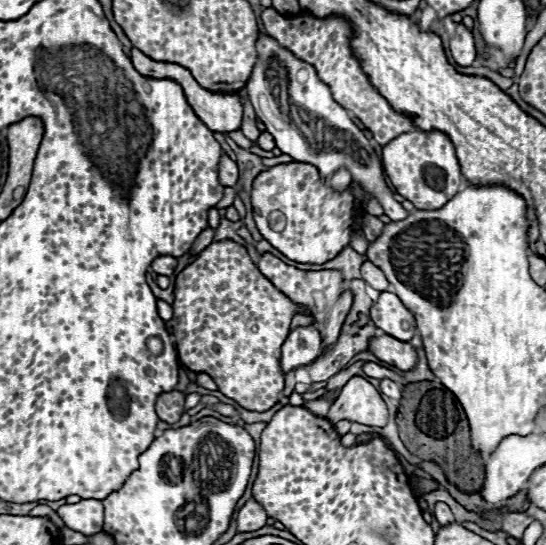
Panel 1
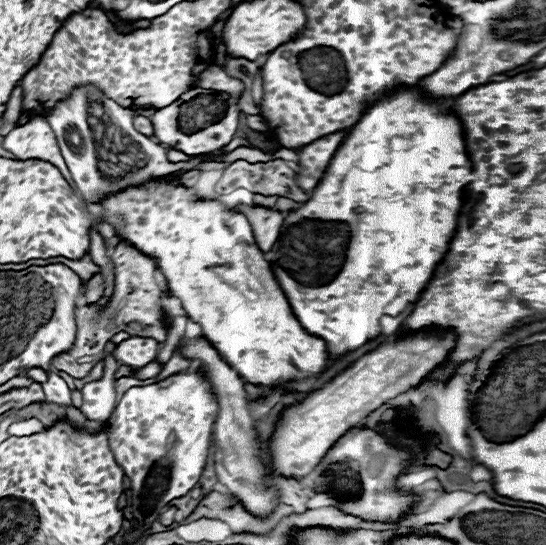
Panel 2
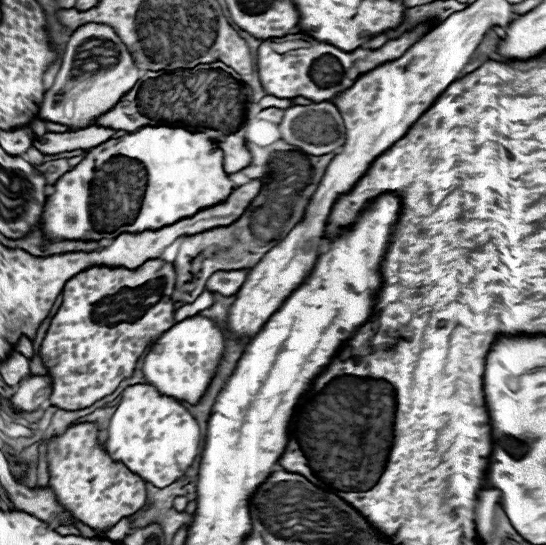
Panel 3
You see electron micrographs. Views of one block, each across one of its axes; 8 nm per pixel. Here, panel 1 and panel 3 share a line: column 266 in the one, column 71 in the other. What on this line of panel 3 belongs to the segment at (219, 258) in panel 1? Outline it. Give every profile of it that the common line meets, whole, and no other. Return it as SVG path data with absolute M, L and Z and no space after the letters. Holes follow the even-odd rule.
M160 258L148 260L136 270L94 266L70 278L62 292L62 306L54 314L40 348L40 356L54 380L50 404L56 404L58 408L64 410L80 410L112 394L124 378L130 378L136 368L136 360L142 356L146 346L158 340L168 328L176 324L174 320L176 306L172 300L174 284L176 284L174 266Z

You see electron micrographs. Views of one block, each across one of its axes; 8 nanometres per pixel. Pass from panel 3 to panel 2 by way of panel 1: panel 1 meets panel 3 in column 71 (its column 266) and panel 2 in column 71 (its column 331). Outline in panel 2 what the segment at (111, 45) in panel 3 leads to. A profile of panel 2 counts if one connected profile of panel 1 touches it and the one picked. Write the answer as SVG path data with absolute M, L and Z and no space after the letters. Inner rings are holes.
M92 84L74 88L68 98L60 100L46 114L46 120L56 136L60 154L76 182L76 188L86 200L96 202L106 192L118 192L120 188L140 184L150 176L164 176L182 168L190 170L196 164L206 162L204 156L178 164L168 162L166 152L160 144L134 130L132 114L134 112L130 108L122 108Z

